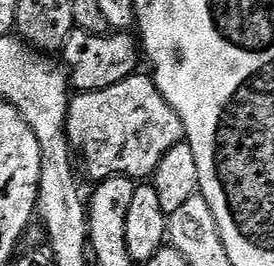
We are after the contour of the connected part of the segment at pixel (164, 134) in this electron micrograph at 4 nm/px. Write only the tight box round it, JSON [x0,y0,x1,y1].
[68,75,185,183]

